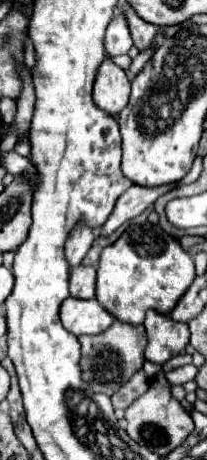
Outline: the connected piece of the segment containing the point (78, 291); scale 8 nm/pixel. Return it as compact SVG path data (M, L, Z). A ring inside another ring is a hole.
M79 265L71 269L69 279L69 293L77 299L93 299L95 297L95 269Z

